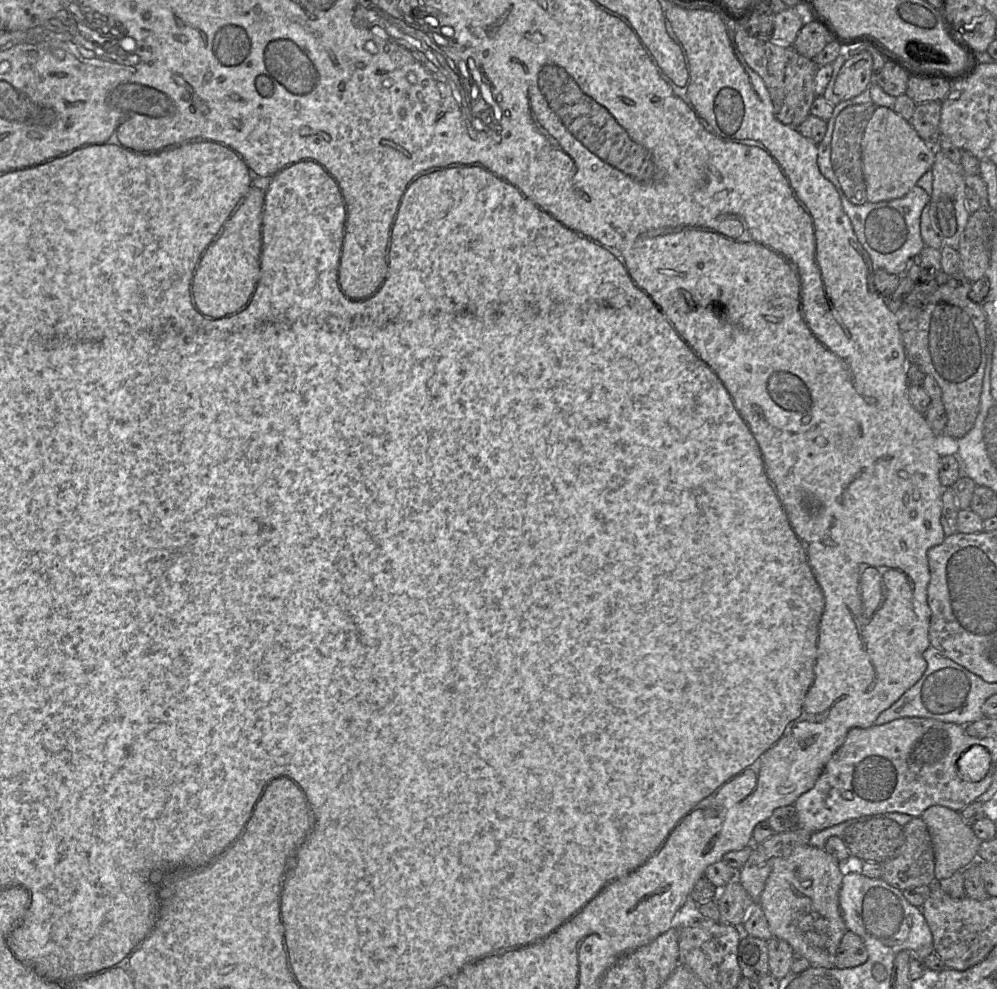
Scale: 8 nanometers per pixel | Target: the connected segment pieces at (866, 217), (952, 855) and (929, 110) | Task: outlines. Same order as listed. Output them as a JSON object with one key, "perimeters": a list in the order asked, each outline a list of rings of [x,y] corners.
{"perimeters":[[[[869,87],[860,95],[841,101],[834,106],[832,116],[827,121],[827,131],[822,141],[817,144],[817,163],[821,174],[835,187],[842,208],[852,223],[853,231],[859,243],[868,253],[874,270],[883,269],[890,274],[902,276],[911,260],[925,246],[920,233],[920,219],[922,209],[929,202],[930,196],[924,189],[915,185],[901,198],[876,203],[866,201],[863,205],[854,205],[845,196],[831,165],[831,139],[838,114],[848,106],[865,103],[871,103]]],[[[935,805],[926,809],[921,818],[927,825],[933,843],[935,882],[948,878],[956,872],[962,872],[978,860],[981,840],[976,837],[971,826],[964,823],[959,812]]],[[[929,101],[916,104],[913,115],[908,121],[922,140],[931,146],[938,146],[940,137],[939,121],[941,102]]]]}

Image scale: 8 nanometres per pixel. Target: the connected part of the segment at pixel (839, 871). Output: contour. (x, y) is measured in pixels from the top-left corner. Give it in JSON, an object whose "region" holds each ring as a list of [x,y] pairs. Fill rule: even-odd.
{"region":[[[811,845],[799,846],[793,849],[788,856],[776,861],[757,901],[764,912],[773,937],[788,942],[794,953],[805,957],[812,966],[834,968],[837,950],[847,931],[839,906],[839,892],[843,875],[843,865],[828,854],[824,848],[816,848]],[[816,931],[824,931],[825,937],[830,937],[824,946],[814,946],[811,942],[811,934],[817,935]]]}

